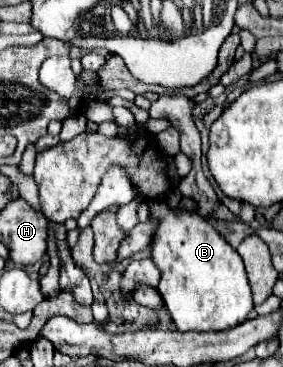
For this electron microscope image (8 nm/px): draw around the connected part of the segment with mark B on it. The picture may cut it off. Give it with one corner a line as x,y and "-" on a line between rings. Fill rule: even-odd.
165,198
163,200
147,200
149,204
149,218
157,220
157,230
151,240
151,258
155,266
161,272
159,282
159,294
163,296
163,302
175,322
175,326
185,330
227,330
237,326
239,322
247,320
247,314
253,310
251,300
251,288
249,280
243,268
241,256
229,246
229,242
205,220
195,214
195,210
183,210
183,208
169,208

